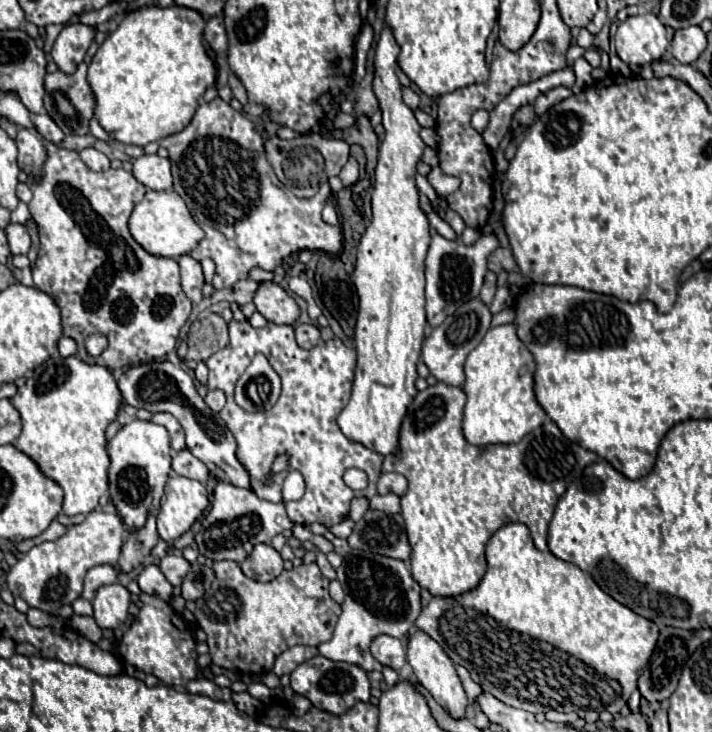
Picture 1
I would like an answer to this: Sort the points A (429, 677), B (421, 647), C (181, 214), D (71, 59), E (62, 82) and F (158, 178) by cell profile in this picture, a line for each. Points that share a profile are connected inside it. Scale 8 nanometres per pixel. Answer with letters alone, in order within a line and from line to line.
A B
C
D
E
F

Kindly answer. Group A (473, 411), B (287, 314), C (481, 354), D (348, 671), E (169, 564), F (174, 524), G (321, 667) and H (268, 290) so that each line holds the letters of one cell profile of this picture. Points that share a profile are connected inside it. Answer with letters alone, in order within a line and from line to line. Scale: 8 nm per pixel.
A C
B H
D G
E
F

